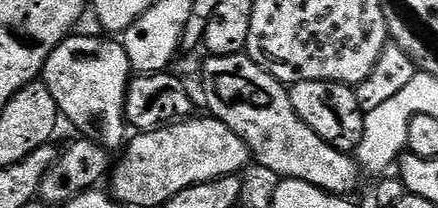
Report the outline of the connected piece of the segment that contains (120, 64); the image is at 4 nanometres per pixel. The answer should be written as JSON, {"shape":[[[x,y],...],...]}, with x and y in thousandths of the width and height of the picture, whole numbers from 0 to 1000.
{"shape":[[[162,163],[155,192],[155,231],[160,226],[160,264],[142,264],[144,255],[126,255],[110,274],[105,327],[96,337],[91,380],[103,399],[105,418],[119,447],[119,466],[128,486],[139,567],[151,572],[164,606],[178,625],[180,654],[212,668],[231,707],[258,716],[258,707],[276,712],[290,683],[292,587],[290,587],[290,438],[301,385],[301,346],[297,298],[292,293],[292,255],[279,231],[276,202],[256,192],[251,178],[233,178],[242,188],[221,188],[215,168],[178,168]]]}

